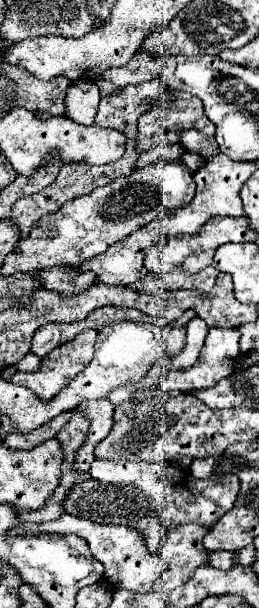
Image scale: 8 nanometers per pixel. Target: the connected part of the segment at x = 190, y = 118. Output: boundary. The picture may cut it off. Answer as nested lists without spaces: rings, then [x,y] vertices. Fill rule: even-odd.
[[[174,93],[174,95],[162,95],[162,99],[158,99],[150,111],[146,111],[140,119],[138,119],[138,147],[140,151],[148,151],[156,145],[164,145],[170,143],[168,133],[178,133],[180,129],[190,129],[196,127],[200,129],[204,135],[214,135],[214,123],[204,115],[202,103],[200,99],[188,95],[188,93]]]

